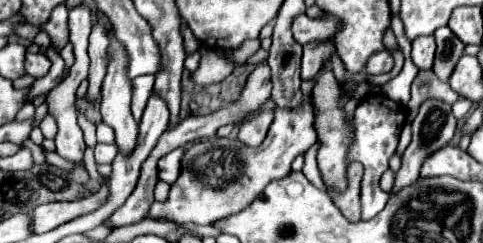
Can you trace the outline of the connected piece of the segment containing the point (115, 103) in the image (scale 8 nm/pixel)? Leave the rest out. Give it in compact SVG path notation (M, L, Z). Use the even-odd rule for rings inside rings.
M112 39L112 45L108 47L108 51L112 59L108 63L108 73L102 83L100 115L102 115L102 121L110 125L116 133L118 151L128 155L138 145L138 123L134 121L130 111L132 87L130 87L130 81L124 77L124 63L126 63L124 49L120 49L120 43Z

